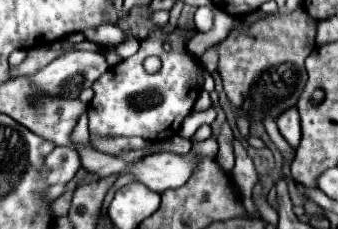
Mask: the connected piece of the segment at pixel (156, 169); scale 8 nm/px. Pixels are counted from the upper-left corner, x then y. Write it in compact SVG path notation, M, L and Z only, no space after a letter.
M213 138L193 142L193 148L187 154L159 152L145 156L127 172L135 174L137 182L145 184L149 190L161 194L169 188L183 186L191 176L191 170L195 170L195 164L207 156L217 156L217 142Z

